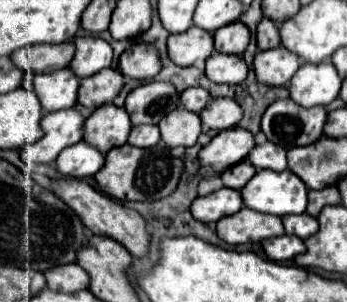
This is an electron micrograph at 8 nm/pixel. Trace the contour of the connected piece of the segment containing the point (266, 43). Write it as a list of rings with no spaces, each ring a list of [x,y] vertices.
[[[261,19],[257,25],[257,47],[259,49],[275,49],[281,45],[279,39],[279,27],[271,19]]]

